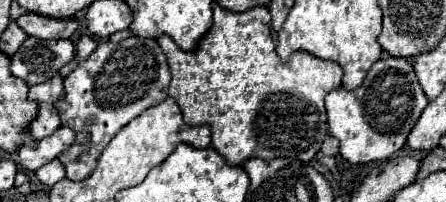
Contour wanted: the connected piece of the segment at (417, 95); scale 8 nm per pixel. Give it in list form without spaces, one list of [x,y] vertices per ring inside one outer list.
[[[386,57],[374,63],[358,89],[346,91],[338,87],[326,95],[328,133],[338,139],[340,155],[352,165],[382,161],[404,147],[408,133],[426,105],[428,99],[416,79],[410,59]]]

